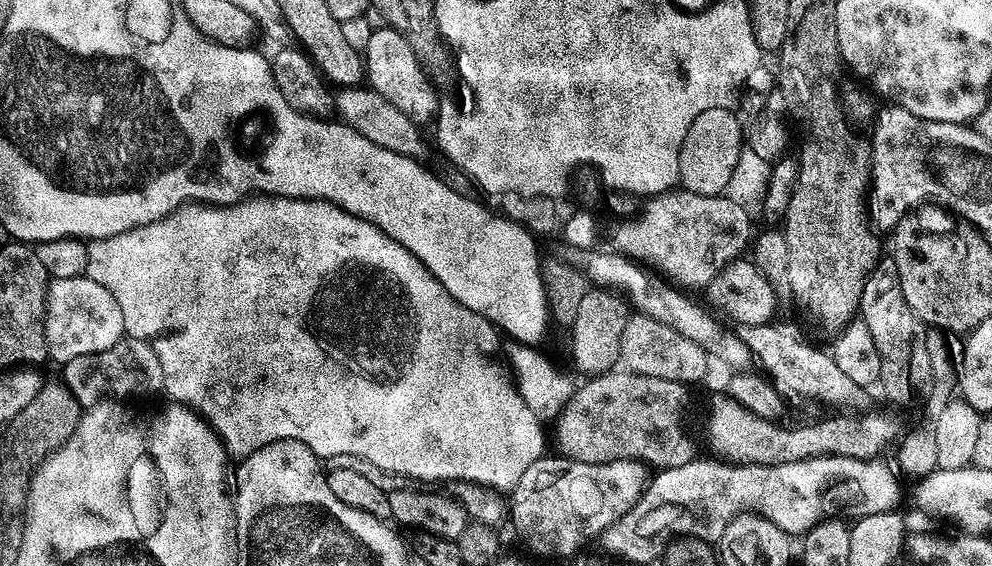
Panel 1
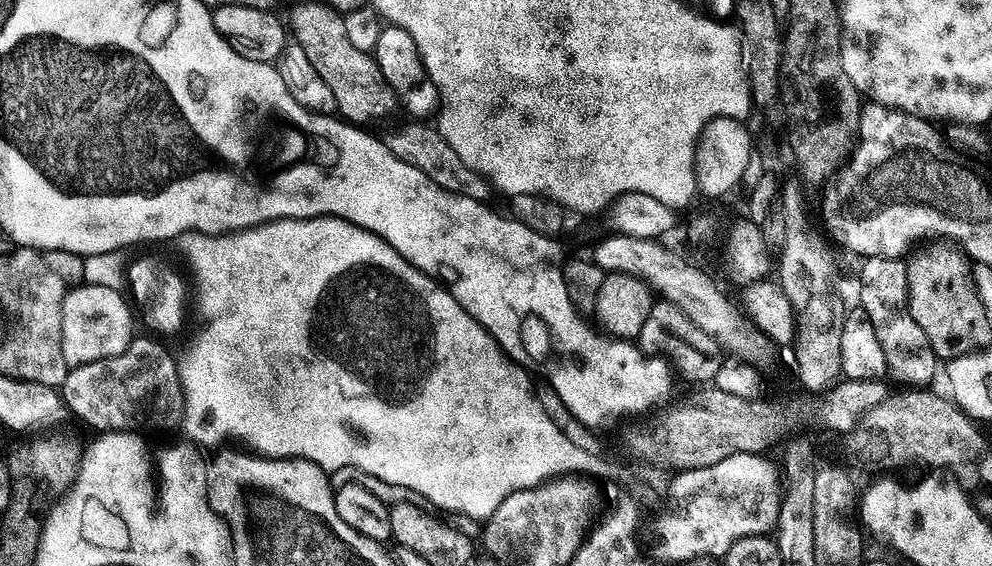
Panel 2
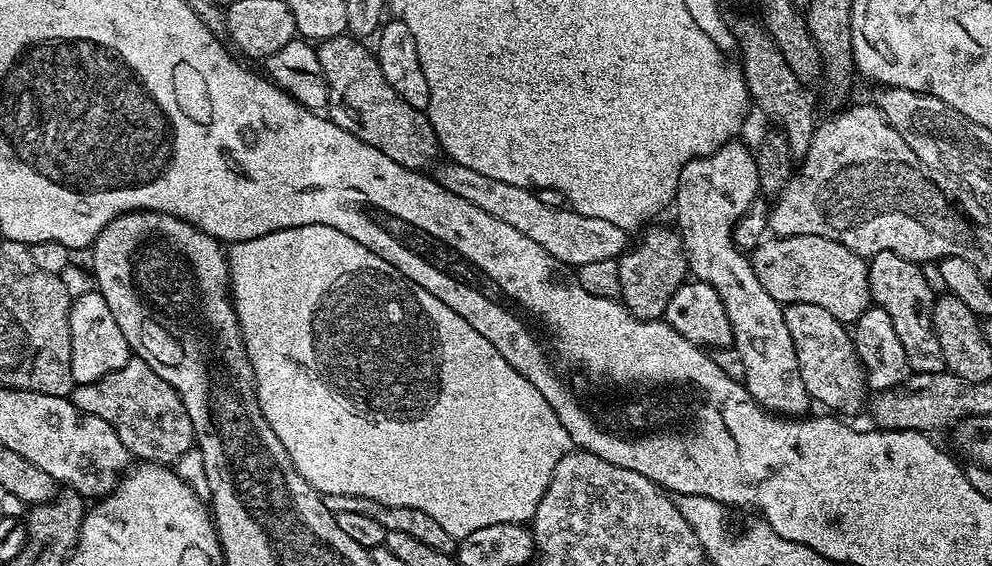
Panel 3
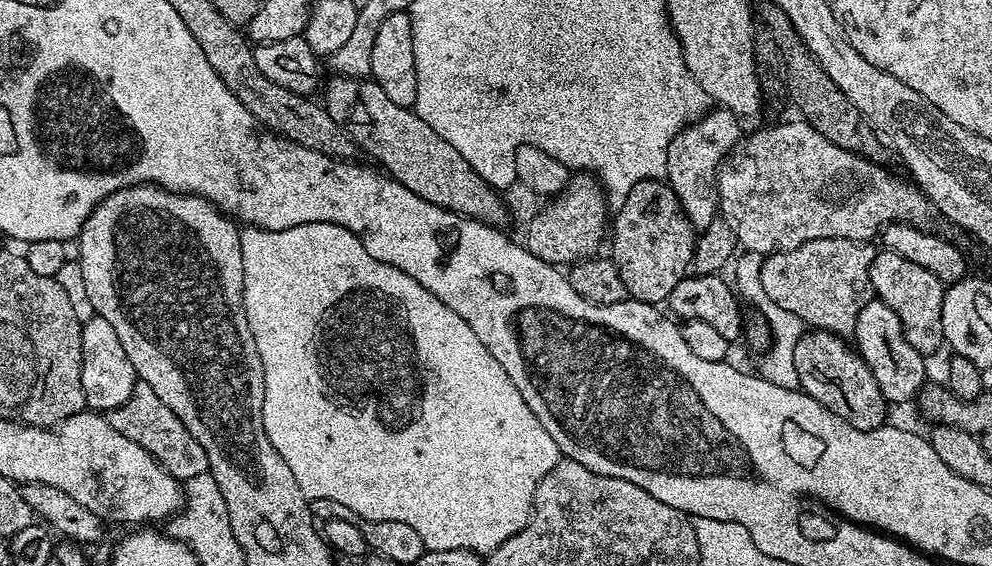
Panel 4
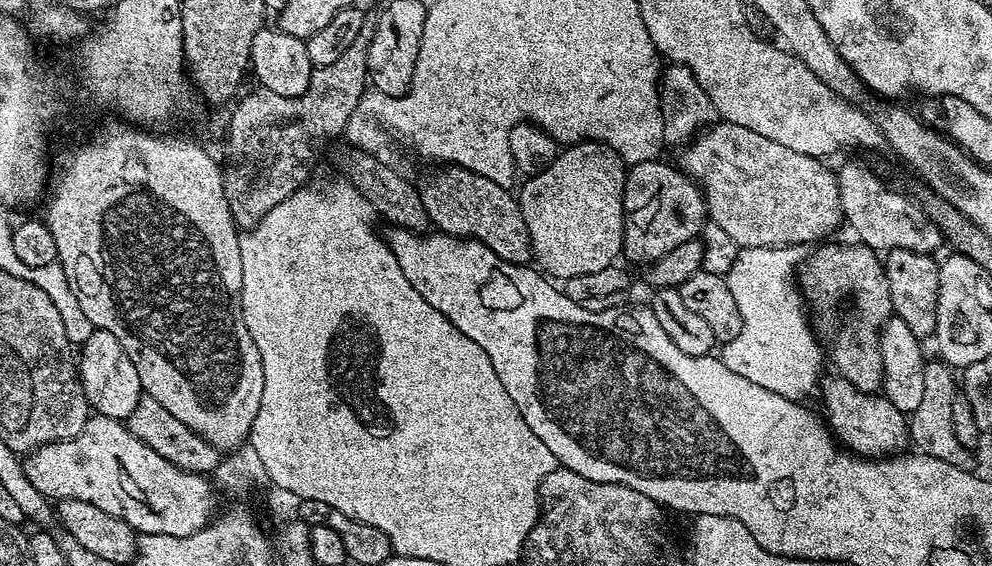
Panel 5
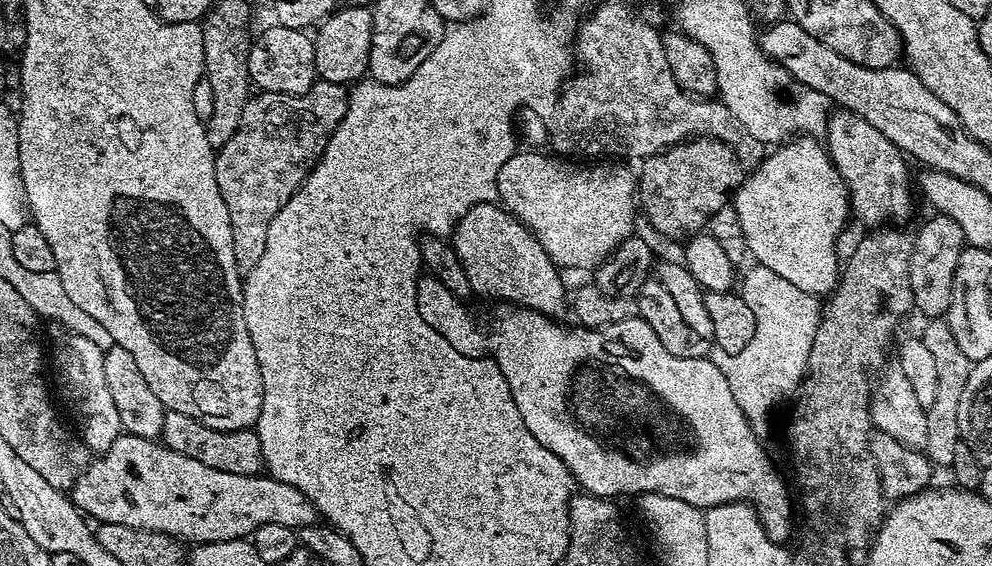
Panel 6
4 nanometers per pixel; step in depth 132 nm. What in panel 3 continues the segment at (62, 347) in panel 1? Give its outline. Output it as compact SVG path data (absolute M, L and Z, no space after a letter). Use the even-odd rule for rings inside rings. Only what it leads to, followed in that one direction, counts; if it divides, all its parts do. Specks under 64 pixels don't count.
M98 291L87 292L75 297L70 310L70 366L72 379L76 384L94 382L122 366L130 359L130 349L126 342L126 334L118 326L106 298Z

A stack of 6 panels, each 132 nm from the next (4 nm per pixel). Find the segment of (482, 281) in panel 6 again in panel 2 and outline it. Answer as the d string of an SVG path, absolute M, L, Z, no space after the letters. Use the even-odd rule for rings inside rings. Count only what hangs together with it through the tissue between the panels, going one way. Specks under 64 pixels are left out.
M302 4L292 12L290 36L306 50L314 70L322 82L330 86L334 94L336 112L347 123L357 126L372 126L375 120L384 120L392 111L397 111L398 101L394 90L382 78L382 70L376 64L375 55L356 49L346 34L346 22L335 8L325 4Z

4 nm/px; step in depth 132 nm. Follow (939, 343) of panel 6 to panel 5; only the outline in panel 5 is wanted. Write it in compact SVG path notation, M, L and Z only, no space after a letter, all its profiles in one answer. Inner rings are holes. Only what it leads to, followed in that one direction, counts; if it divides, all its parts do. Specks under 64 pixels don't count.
M939 358L929 359L924 365L926 387L922 393L922 402L918 410L910 413L908 434L911 443L930 458L939 458L941 462L950 462L950 466L971 469L973 449L962 446L954 434L954 402L958 398L958 376L949 365Z

